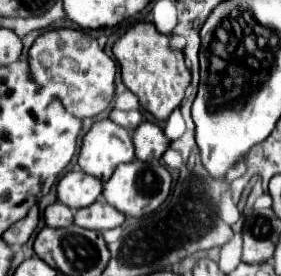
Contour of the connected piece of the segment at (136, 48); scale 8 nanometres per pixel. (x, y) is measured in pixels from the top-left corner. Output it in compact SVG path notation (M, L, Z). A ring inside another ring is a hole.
M138 23L114 43L112 51L120 63L124 85L138 97L140 105L158 121L168 119L168 115L182 103L186 87L190 85L190 71L184 63L184 55L170 49L170 35L158 33L152 23Z

